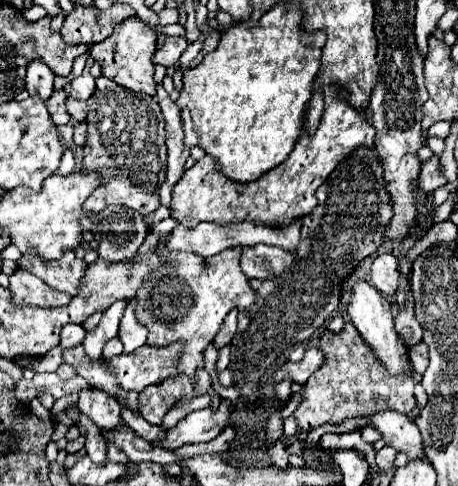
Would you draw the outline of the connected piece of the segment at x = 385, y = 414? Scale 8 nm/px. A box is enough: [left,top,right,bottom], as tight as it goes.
[366,410,424,460]

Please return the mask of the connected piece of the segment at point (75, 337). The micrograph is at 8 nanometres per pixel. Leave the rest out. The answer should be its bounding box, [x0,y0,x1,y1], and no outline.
[60,324,86,349]

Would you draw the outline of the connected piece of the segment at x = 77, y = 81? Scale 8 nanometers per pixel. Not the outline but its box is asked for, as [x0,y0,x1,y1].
[70,66,96,100]

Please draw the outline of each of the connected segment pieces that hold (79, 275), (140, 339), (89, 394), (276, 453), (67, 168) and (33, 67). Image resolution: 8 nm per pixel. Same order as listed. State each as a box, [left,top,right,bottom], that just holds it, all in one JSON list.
[[17,250,86,296],[118,298,148,354],[78,388,120,430],[266,436,290,468],[56,148,74,174],[26,60,54,100]]

